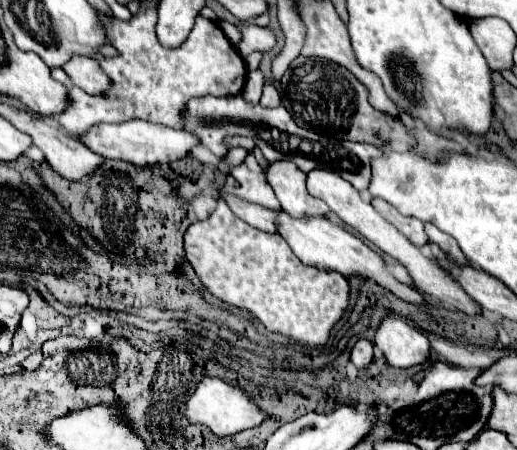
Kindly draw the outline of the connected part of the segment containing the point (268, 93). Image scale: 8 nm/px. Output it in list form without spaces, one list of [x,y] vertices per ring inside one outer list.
[[[265,83],[263,85],[263,95],[261,95],[261,105],[275,107],[279,103],[281,103],[281,97],[279,97],[279,91],[277,91],[275,83]]]

